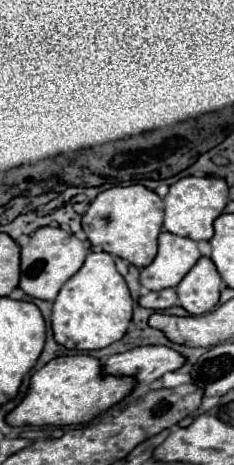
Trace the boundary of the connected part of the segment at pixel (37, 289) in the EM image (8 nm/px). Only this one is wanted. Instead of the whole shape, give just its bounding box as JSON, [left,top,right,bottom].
[19,226,89,302]

